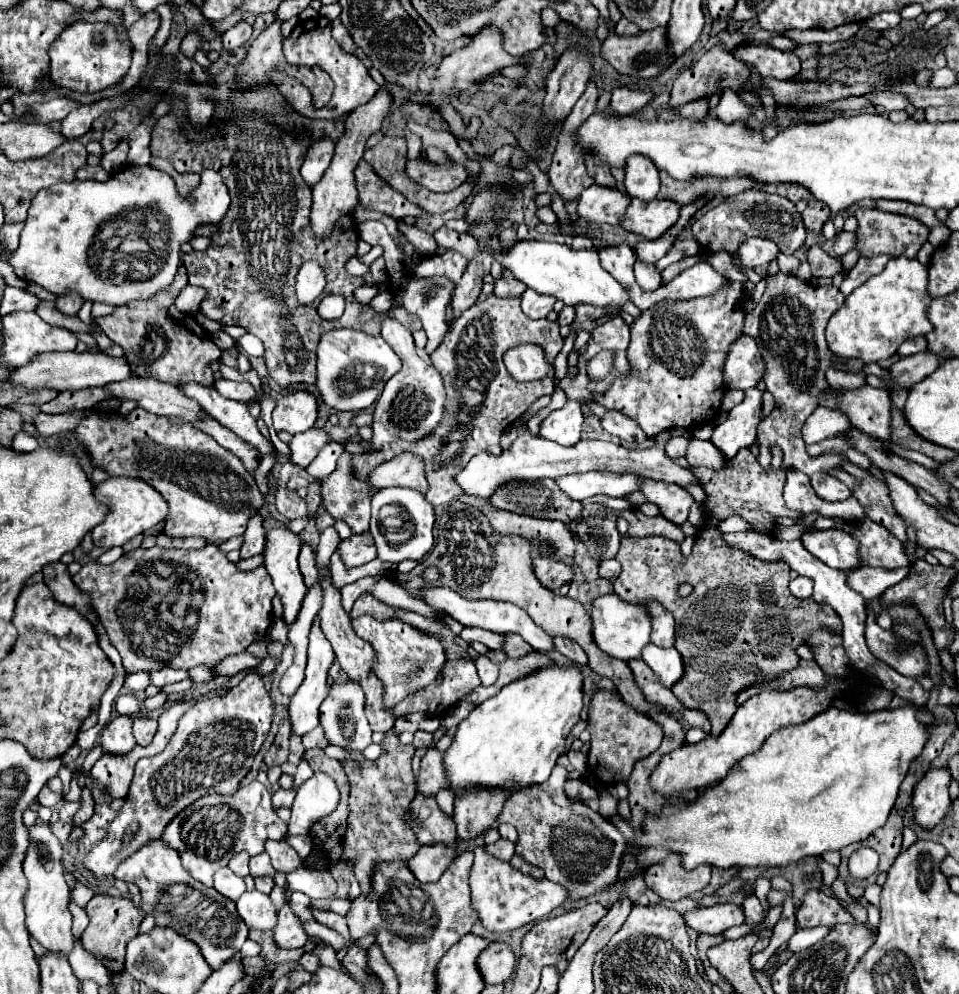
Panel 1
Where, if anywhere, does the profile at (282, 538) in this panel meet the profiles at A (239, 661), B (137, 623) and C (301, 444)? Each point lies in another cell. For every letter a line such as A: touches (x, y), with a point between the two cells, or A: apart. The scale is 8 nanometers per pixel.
A: apart
B: touches (270, 578)
C: apart

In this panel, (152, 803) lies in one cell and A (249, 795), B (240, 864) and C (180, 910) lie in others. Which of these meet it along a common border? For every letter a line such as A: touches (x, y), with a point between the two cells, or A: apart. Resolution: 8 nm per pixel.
A: touches (194, 802)
B: apart
C: touches (135, 851)

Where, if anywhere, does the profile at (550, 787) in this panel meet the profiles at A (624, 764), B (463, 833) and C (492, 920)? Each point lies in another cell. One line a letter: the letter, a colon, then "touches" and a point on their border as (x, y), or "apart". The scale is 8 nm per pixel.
A: apart
B: touches (502, 807)
C: touches (560, 885)

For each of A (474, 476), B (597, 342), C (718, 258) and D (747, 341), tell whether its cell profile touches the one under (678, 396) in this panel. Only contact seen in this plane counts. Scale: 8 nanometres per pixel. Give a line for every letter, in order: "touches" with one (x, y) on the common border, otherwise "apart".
A: touches (660, 431)
B: touches (630, 338)
C: touches (735, 280)
D: touches (724, 360)

